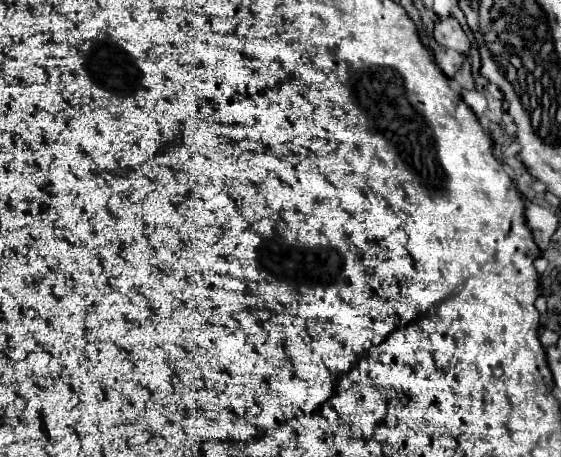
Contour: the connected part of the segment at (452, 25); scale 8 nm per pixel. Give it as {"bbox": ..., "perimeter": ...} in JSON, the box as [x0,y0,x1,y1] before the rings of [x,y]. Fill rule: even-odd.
{"bbox":[434,17,470,55],"perimeter":[[[448,17],[448,19],[438,21],[438,23],[434,25],[434,39],[436,39],[442,47],[454,49],[454,51],[458,51],[458,53],[462,53],[462,55],[466,55],[468,49],[470,49],[470,39],[466,37],[462,25],[460,25],[454,17]]]}

